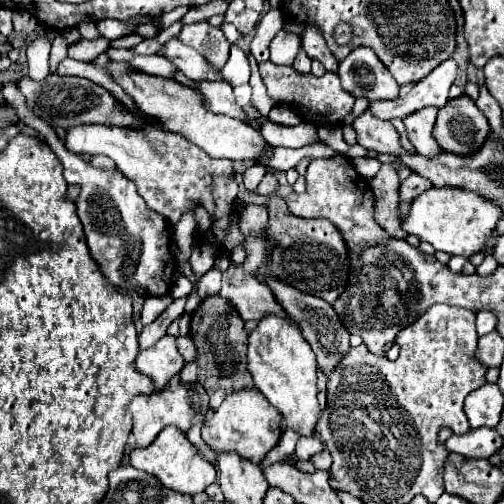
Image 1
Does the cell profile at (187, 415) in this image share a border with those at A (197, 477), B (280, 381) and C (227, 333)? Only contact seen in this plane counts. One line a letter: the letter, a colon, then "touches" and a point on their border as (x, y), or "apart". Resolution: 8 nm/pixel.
A: touches (159, 433)
B: apart
C: touches (201, 385)

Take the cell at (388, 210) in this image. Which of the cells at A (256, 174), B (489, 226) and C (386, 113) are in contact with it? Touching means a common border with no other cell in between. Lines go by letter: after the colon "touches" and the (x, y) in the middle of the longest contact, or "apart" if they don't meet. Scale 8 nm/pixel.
A: apart
B: touches (403, 228)
C: apart

